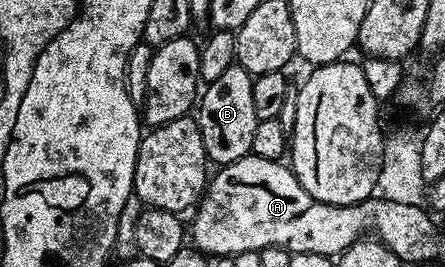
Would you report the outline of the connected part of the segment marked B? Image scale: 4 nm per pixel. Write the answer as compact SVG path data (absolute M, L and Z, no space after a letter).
M235 63L219 78L214 78L214 82L207 85L199 97L198 112L200 108L200 116L195 117L195 122L202 130L202 146L206 146L206 154L213 165L223 166L251 153L254 142L254 126L257 121L254 108L253 79L254 77L246 69Z

